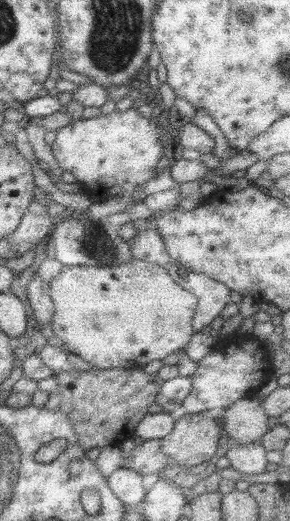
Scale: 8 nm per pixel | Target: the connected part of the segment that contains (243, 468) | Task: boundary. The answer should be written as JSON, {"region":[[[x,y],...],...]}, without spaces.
{"region":[[[255,441],[247,444],[229,443],[226,452],[222,456],[225,456],[229,466],[240,476],[253,476],[263,472],[267,464],[266,453],[267,451],[258,441]]]}

